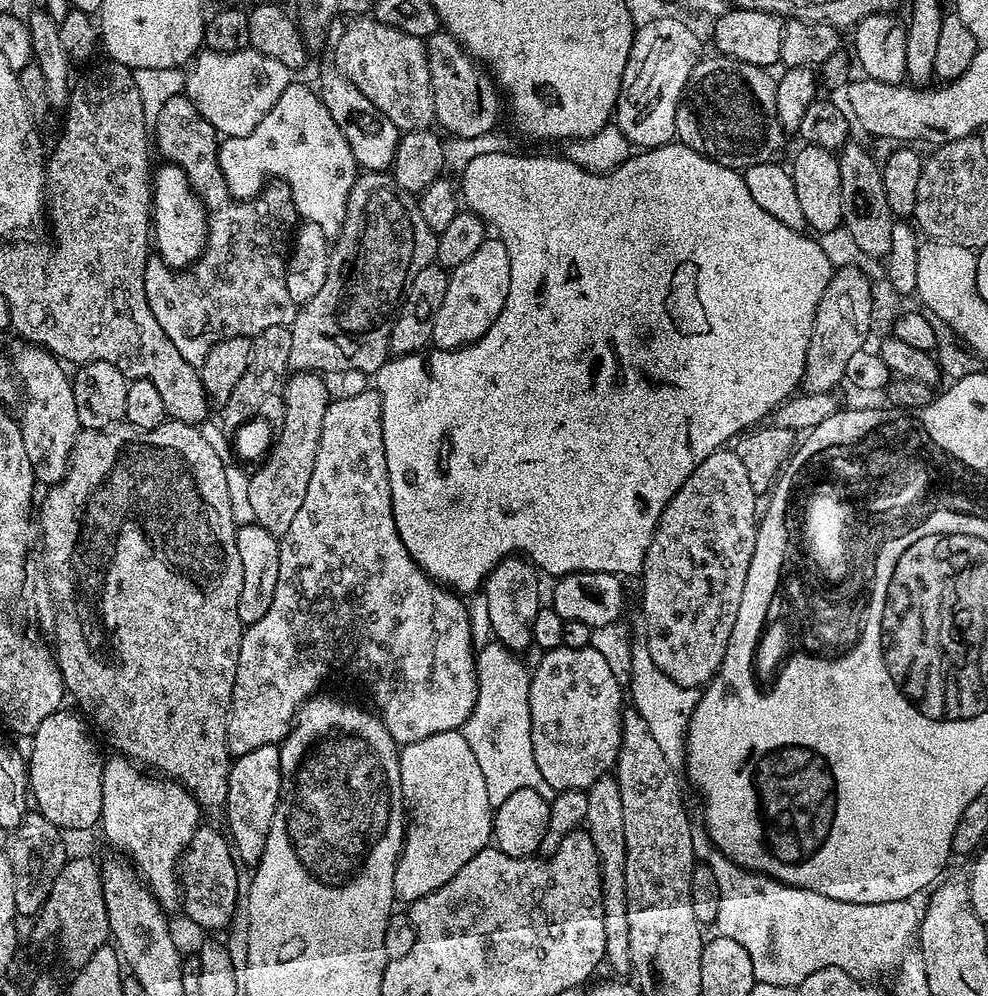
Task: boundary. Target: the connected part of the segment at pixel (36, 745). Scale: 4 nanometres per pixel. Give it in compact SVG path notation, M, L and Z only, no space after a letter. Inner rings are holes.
M61 708L54 713L50 714L42 724L38 726L35 733L32 735L32 752L28 754L28 769L29 769L29 789L33 799L36 801L38 799L39 813L46 817L47 820L51 821L53 825L62 830L88 830L92 826L93 828L99 823L101 816L101 804L102 804L102 774L104 773L104 754L101 754L98 744L95 738L92 736L91 732L85 730L84 724L86 725L85 717L75 709L68 710L68 708Z

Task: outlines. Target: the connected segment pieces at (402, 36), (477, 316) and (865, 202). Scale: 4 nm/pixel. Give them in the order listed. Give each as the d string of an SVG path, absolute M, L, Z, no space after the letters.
M356 18L340 36L336 44L335 67L394 126L409 132L415 128L429 127L435 121L434 94L430 86L430 66L425 41L394 26L378 22L375 18Z
M485 238L462 266L449 271L446 298L434 314L432 344L437 348L461 348L482 338L498 318L506 294L510 294L510 254L498 238Z
M855 140L848 141L840 149L839 177L842 178L842 214L841 223L847 230L853 244L870 258L885 259L892 242L892 228L896 221L888 206L881 167L871 154L862 148Z

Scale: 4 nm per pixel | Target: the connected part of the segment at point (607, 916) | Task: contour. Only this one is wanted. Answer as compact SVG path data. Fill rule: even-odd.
M605 774L586 790L586 818L584 824L588 836L594 842L600 859L600 877L604 891L604 921L606 922L606 950L604 958L607 967L616 972L631 973L630 925L626 918L626 834L622 830L622 793L618 791L615 775Z

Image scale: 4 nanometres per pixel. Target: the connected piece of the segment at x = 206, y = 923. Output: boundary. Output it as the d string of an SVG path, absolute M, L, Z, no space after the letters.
M207 826L197 828L182 857L182 909L194 923L204 928L227 929L236 913L241 869L229 837L221 832Z

